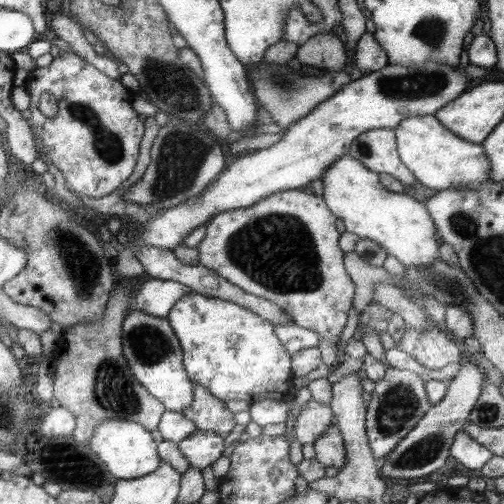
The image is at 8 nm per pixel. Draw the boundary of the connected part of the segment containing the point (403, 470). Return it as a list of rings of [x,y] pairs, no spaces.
[[[463,360],[461,368],[457,370],[457,376],[447,386],[443,400],[435,404],[433,410],[429,410],[421,418],[421,422],[395,446],[395,450],[385,458],[381,474],[389,478],[423,478],[441,470],[447,462],[447,456],[451,456],[451,446],[457,438],[457,432],[467,424],[473,406],[483,394],[485,378],[485,372],[475,366],[475,360]]]

